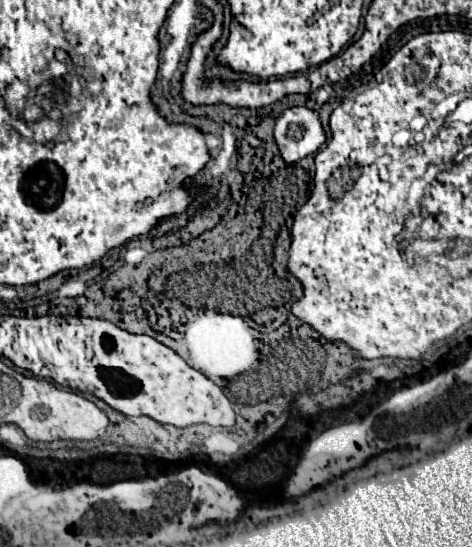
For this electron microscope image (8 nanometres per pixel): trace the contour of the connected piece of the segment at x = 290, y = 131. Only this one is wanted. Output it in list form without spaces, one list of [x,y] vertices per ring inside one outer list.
[[[289,107],[275,123],[275,141],[287,163],[315,153],[325,139],[327,135],[319,115],[307,107]]]

